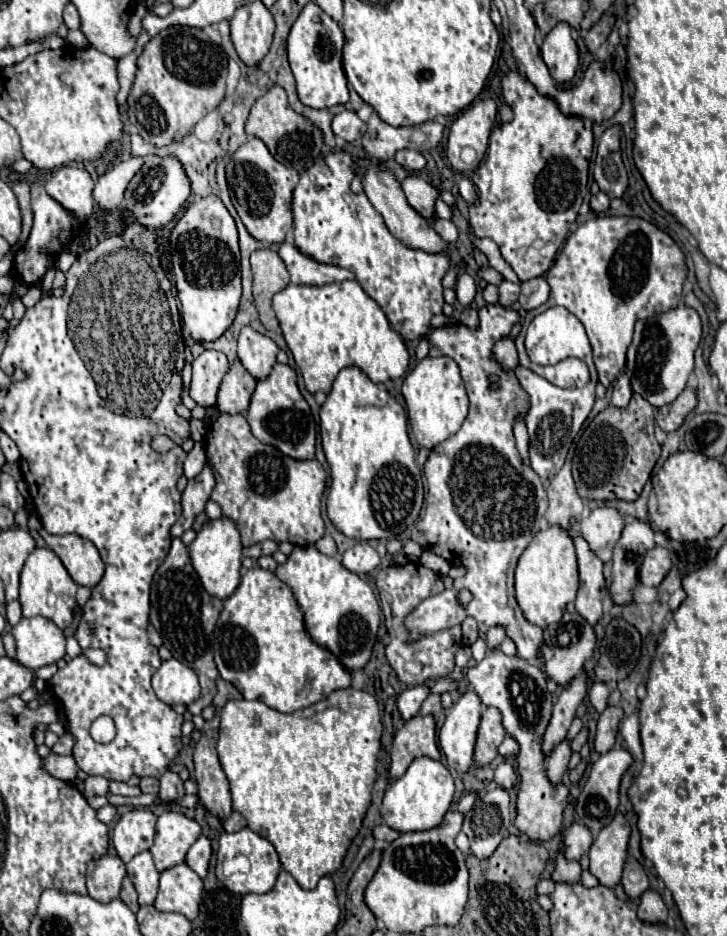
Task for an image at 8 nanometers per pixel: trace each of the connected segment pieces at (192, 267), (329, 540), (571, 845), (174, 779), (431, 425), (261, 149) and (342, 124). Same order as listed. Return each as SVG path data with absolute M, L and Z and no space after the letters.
M214 194L194 198L170 230L168 250L186 332L200 344L218 340L232 324L242 294L238 230L222 200Z
M324 534L318 542L316 542L316 548L322 552L322 554L326 554L326 556L336 556L336 542L334 542L334 538L330 536L330 534Z
M574 822L564 838L564 852L568 860L580 860L582 854L588 852L588 848L592 846L592 832L588 828L584 828L584 824Z
M164 772L164 776L160 778L160 798L164 804L172 804L172 802L178 802L182 796L184 796L184 786L182 786L182 780L176 772Z
M448 356L422 358L414 366L414 370L406 374L404 384L402 384L402 396L406 400L412 434L416 442L428 450L444 442L448 436L456 434L468 414L468 396L464 390L458 364Z
M250 136L248 142L230 156L226 174L230 190L234 190L234 198L238 202L238 216L248 232L256 240L280 244L286 238L286 232L292 228L292 190L298 184L296 170L290 170L274 160L266 144L260 138Z
M344 110L344 112L340 112L340 114L334 116L334 120L332 120L332 132L336 136L340 136L342 140L346 140L346 142L354 142L354 140L358 140L358 138L364 136L366 122L362 122L356 116L356 112Z

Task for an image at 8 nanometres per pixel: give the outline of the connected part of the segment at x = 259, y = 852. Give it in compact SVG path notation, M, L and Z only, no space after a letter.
M242 828L238 832L224 832L220 836L220 848L216 854L216 878L234 894L264 894L268 890L272 890L278 872L282 870L282 864L278 860L278 854L274 850L274 846L258 836L256 832L252 832L250 828Z

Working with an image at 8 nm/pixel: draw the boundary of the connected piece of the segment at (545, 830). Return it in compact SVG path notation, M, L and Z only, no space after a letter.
M490 648L482 662L478 662L474 668L468 668L466 676L474 692L480 696L482 704L494 706L502 712L506 732L520 746L516 764L520 786L516 798L514 826L530 840L552 840L560 832L568 788L562 782L552 784L546 776L546 754L542 752L542 736L552 716L552 694L546 688L546 674L538 666L532 666L518 656L506 656L500 648Z

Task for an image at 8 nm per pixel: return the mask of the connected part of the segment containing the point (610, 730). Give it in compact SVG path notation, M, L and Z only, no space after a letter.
M606 706L606 710L600 714L598 728L596 728L596 740L594 740L594 748L598 754L604 754L614 746L618 722L622 718L624 718L624 712L620 706Z

